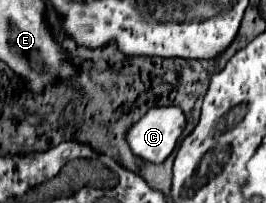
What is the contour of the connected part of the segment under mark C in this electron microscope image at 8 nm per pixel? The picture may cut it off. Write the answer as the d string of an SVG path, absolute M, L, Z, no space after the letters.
M153 106L135 122L125 140L131 152L151 164L161 164L175 148L185 128L185 114L177 106Z

